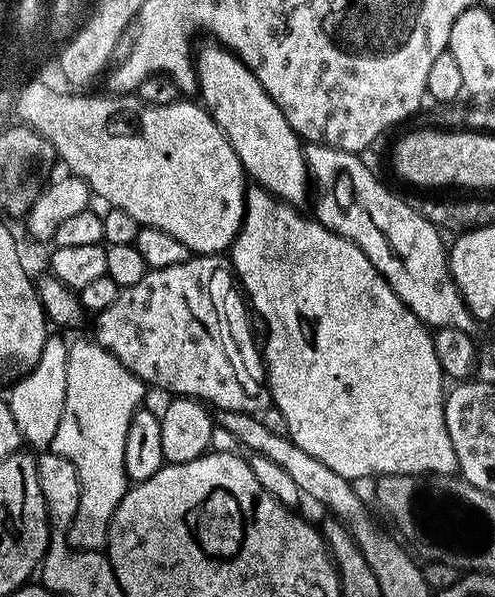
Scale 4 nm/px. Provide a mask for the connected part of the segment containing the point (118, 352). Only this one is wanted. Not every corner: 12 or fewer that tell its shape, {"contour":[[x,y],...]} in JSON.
{"contour":[[215,254],[146,269],[95,341],[146,387],[217,410],[271,404]]}

